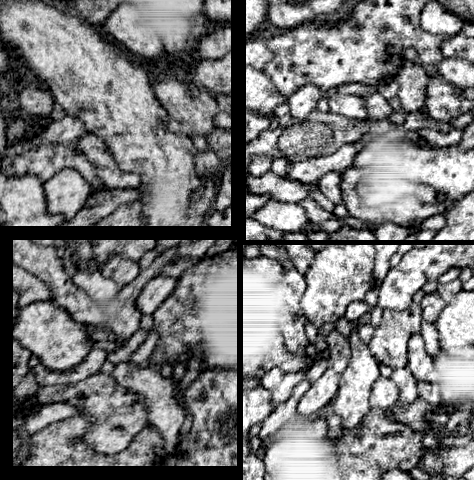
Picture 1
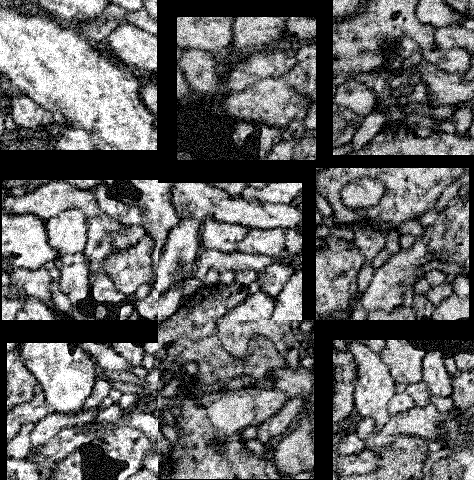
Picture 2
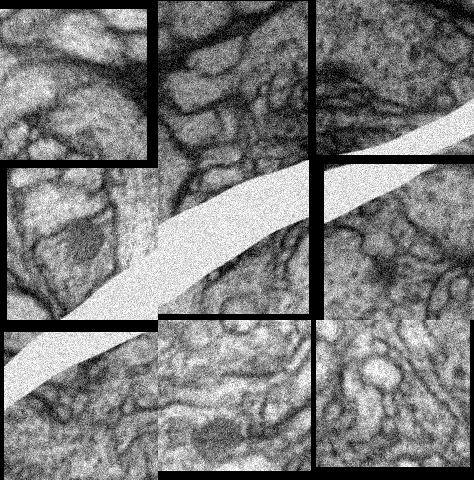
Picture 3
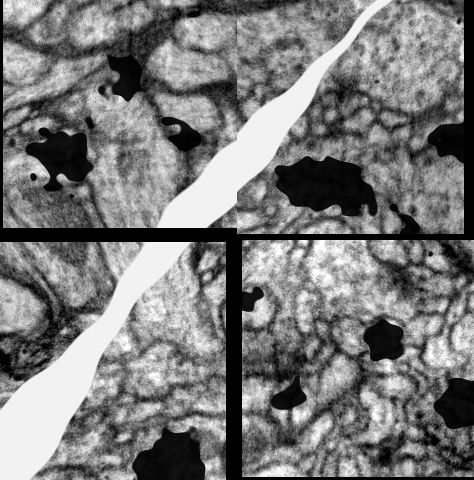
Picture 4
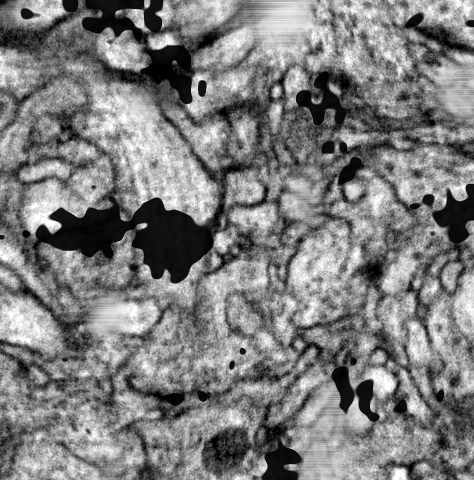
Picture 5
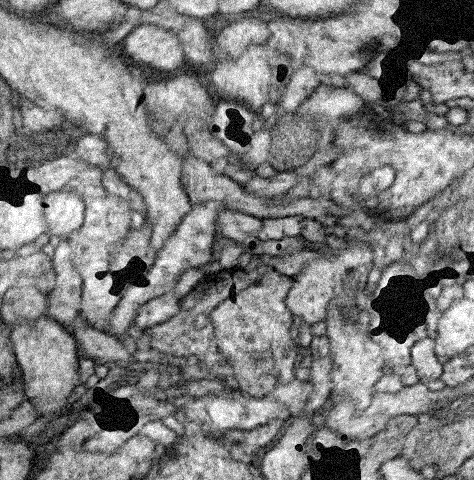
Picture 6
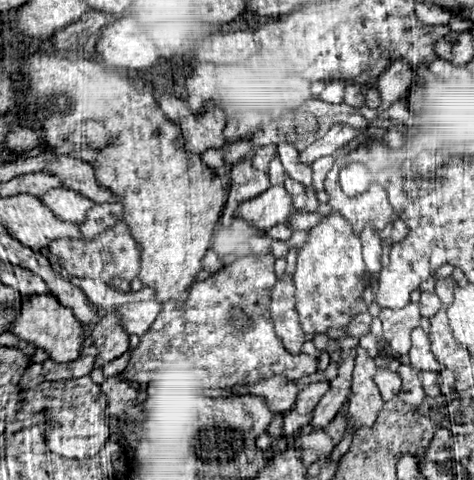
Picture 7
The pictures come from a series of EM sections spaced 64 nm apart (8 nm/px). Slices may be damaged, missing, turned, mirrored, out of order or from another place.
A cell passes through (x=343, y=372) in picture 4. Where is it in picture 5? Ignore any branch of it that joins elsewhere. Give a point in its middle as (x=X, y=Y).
(x=307, y=383)

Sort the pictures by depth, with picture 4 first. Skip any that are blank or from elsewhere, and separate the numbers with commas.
4, 3, 5, 7, 1, 2, 6

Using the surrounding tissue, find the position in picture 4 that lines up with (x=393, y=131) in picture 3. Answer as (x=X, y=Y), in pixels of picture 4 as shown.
(x=402, y=146)

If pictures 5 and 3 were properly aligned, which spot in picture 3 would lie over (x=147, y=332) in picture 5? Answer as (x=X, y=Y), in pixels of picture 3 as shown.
(x=154, y=361)

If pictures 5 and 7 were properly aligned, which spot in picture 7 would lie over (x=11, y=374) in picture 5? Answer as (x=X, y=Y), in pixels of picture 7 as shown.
(x=13, y=372)

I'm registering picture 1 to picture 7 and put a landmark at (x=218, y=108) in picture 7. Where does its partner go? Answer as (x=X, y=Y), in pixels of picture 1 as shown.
(x=214, y=103)

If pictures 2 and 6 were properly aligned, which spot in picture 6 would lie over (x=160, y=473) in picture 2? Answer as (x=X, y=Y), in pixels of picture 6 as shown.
(x=160, y=459)

